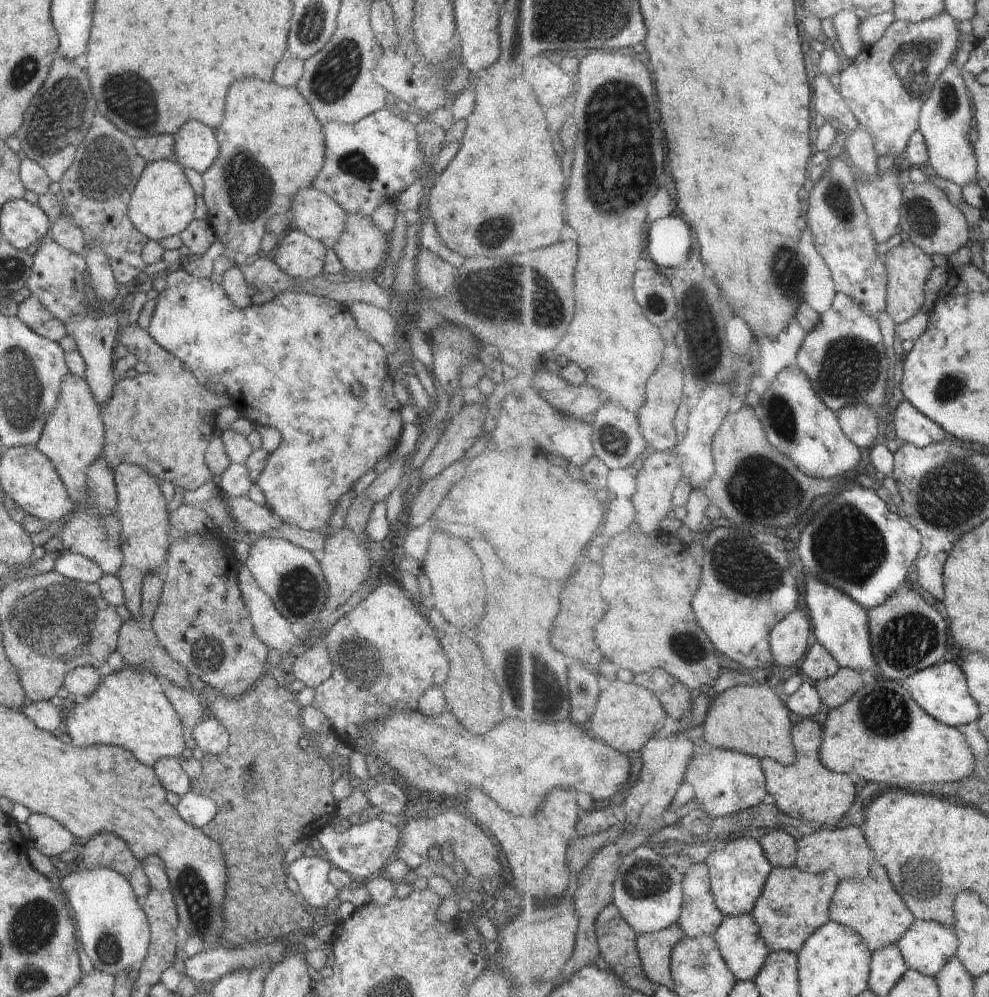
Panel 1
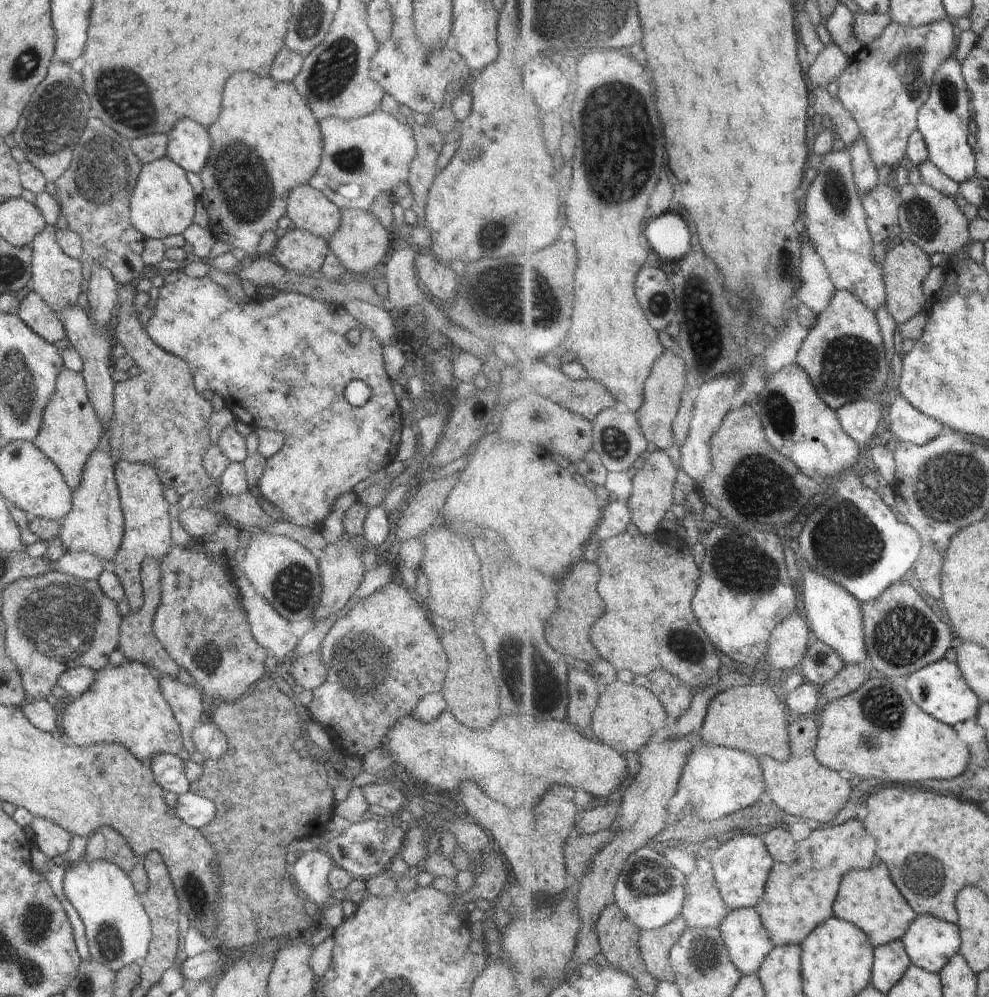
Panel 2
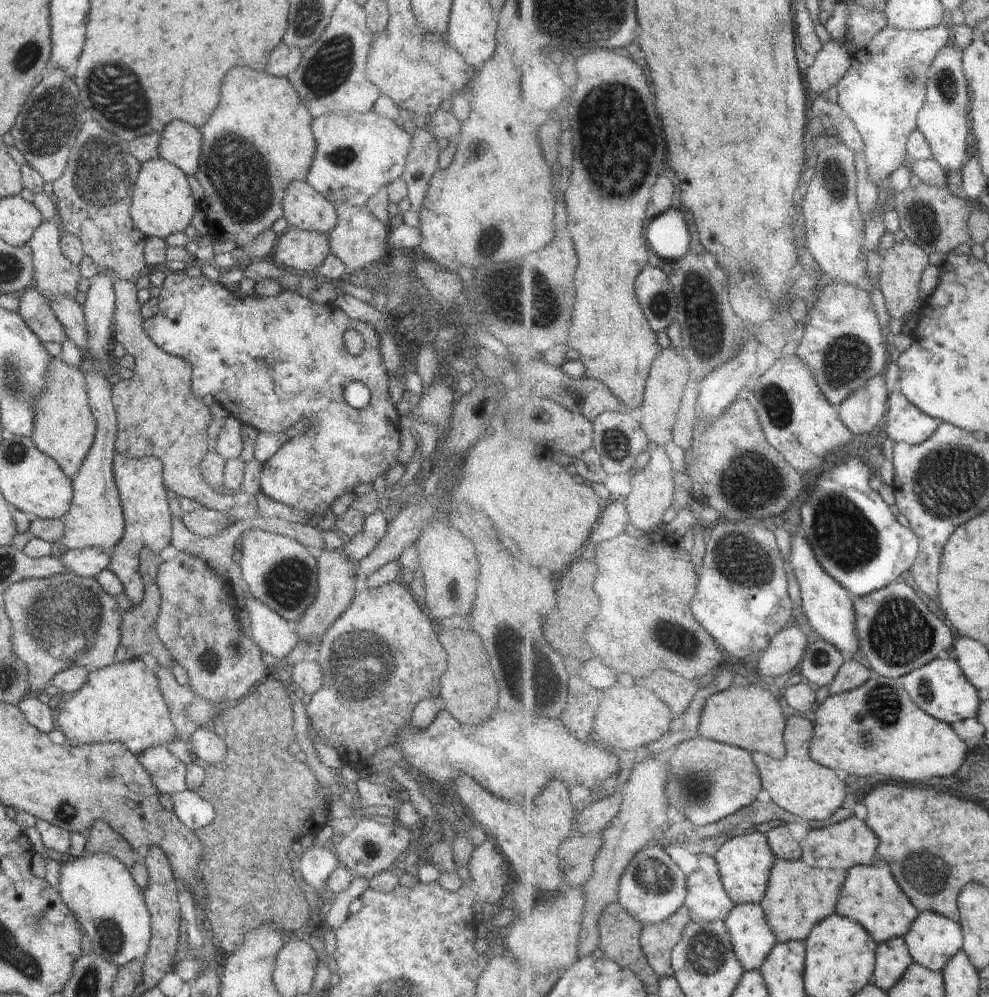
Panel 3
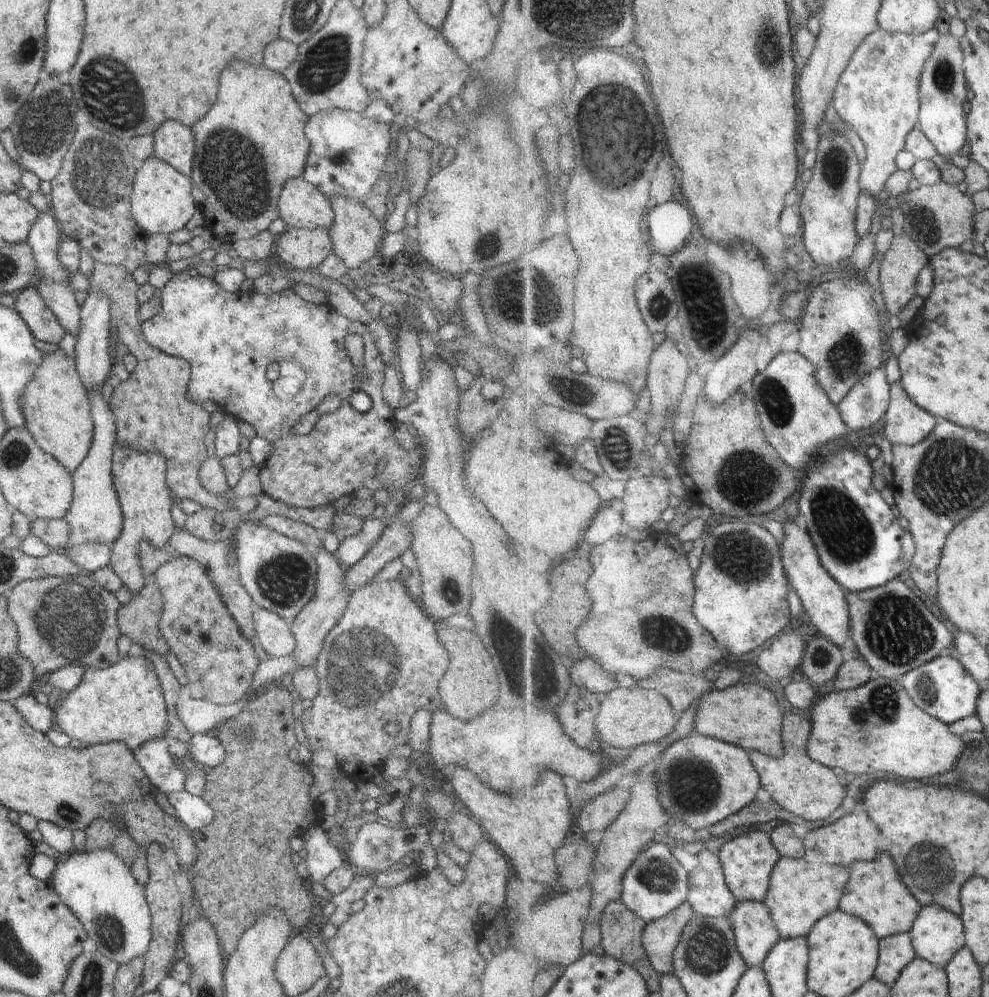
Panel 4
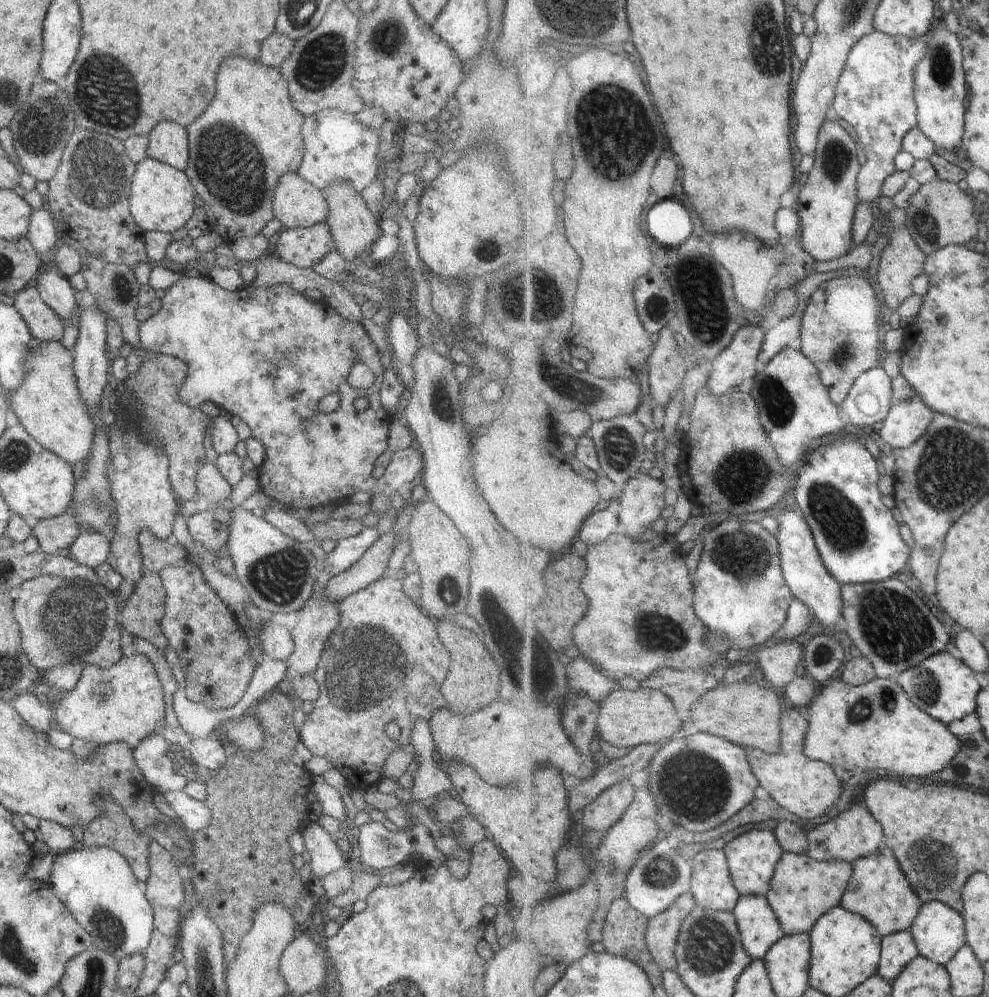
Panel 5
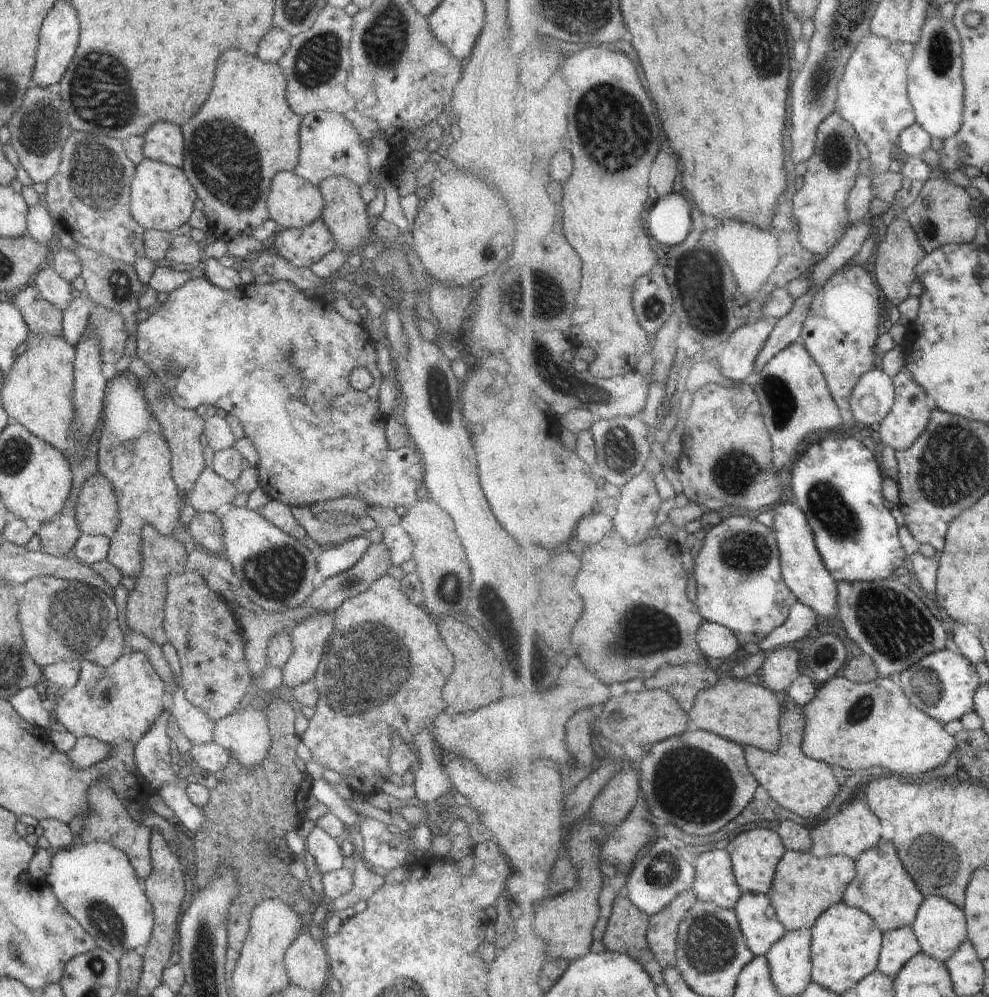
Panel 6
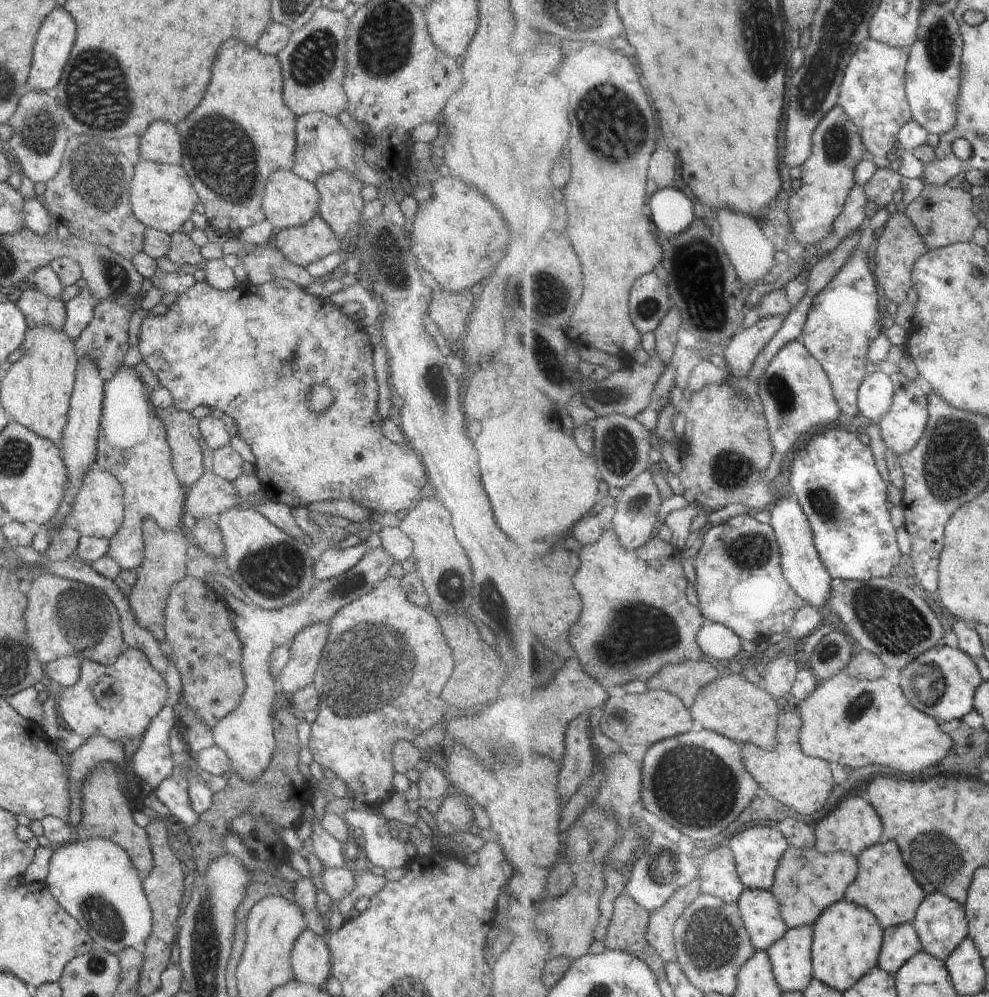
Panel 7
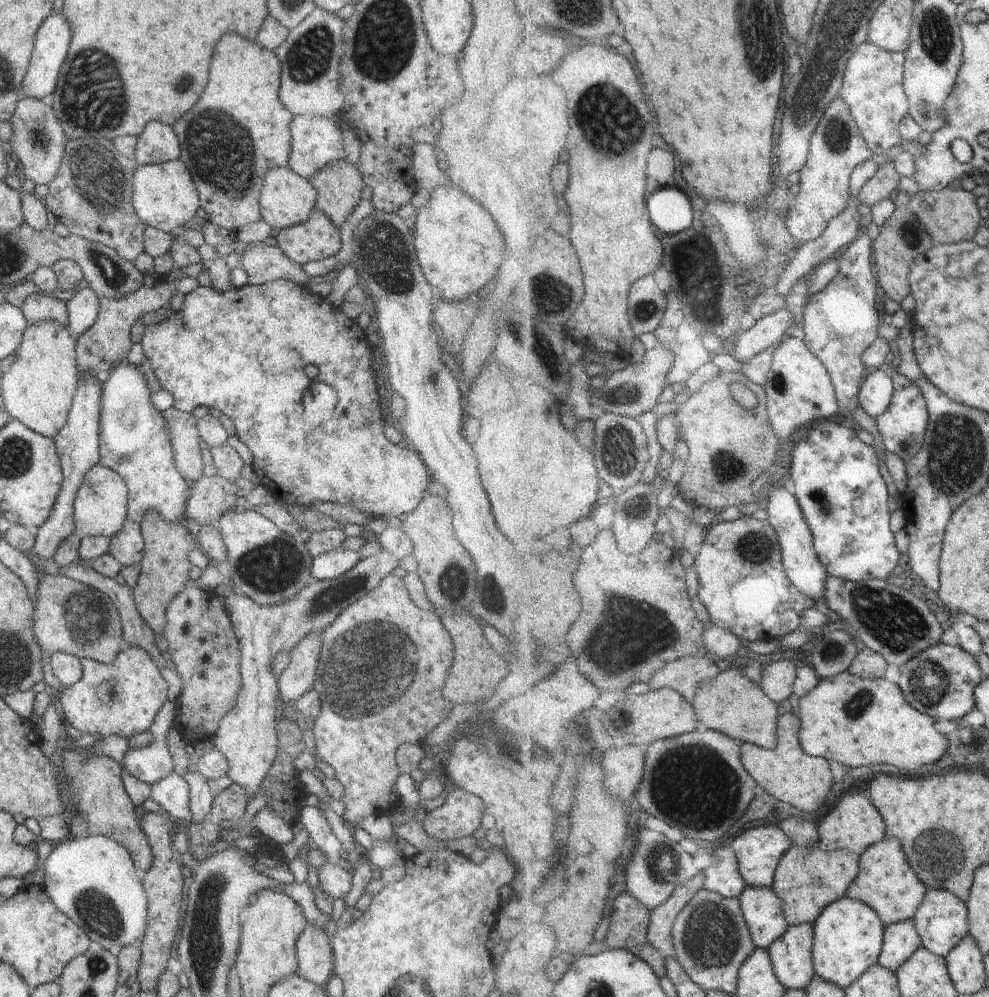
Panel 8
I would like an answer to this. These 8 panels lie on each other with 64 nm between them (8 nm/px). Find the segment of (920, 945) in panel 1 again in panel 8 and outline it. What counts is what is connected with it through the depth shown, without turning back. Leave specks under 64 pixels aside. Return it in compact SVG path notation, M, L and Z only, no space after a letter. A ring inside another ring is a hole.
M946 888L929 889L923 905L916 914L915 922L923 938L924 947L932 950L934 954L947 957L956 946L971 934L971 916L968 903L964 902L958 894Z

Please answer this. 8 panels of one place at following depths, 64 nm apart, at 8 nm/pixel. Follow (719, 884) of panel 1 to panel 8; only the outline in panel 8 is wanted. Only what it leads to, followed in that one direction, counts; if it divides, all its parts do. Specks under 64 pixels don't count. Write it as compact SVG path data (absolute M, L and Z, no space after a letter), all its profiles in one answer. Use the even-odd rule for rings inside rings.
M779 824L748 829L730 843L739 855L740 870L747 880L748 886L766 888L773 888L780 863L795 845L792 838L784 832L783 827Z

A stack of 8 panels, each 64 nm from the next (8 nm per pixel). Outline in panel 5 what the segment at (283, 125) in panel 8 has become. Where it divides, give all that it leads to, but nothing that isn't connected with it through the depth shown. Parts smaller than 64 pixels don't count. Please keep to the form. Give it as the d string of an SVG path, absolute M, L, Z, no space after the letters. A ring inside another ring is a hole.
M236 56L222 62L214 98L216 100L212 102L212 106L208 106L200 120L190 124L188 128L184 127L188 134L188 164L185 173L195 194L204 202L209 229L219 234L226 244L230 244L238 238L259 235L266 224L274 219L272 198L276 182L282 174L296 174L302 162L302 125L305 116L292 106L286 82L278 70Z

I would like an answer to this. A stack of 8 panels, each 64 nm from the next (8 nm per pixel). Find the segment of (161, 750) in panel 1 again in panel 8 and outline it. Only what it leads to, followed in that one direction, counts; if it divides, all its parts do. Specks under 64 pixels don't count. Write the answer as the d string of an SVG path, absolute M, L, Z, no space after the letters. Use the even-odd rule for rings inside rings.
M132 646L117 654L112 664L82 657L83 675L76 684L62 687L57 697L68 720L67 726L75 734L100 734L128 738L149 730L162 705L168 698L168 683L160 669L140 646Z

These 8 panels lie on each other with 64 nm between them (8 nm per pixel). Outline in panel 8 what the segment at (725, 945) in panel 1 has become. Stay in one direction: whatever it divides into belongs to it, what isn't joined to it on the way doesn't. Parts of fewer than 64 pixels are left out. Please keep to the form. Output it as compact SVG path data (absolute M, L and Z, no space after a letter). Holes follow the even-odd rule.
M748 886L741 902L758 948L769 949L791 928L786 904L774 888Z

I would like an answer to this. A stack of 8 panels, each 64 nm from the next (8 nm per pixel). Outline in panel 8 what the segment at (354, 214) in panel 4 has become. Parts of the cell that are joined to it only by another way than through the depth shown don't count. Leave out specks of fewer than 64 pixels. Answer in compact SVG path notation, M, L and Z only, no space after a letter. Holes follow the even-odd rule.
M338 160L332 162L328 166L324 166L322 170L316 170L308 180L316 189L318 198L316 198L315 208L324 212L324 216L340 229L340 226L348 220L348 216L352 214L353 208L360 202L360 192L365 184L361 177L361 172L357 167L348 160Z

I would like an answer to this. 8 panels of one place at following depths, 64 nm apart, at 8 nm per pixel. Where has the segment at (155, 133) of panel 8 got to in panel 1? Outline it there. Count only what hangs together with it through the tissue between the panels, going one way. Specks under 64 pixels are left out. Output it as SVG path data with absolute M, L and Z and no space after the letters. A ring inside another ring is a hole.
M186 122L174 135L174 154L176 162L185 168L192 168L199 174L208 170L220 154L220 146L212 128L200 122Z

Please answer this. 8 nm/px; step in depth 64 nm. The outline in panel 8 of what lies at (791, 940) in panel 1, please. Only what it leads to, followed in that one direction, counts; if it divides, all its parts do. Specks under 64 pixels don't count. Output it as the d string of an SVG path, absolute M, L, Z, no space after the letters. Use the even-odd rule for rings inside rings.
M795 844L780 863L773 888L786 904L787 918L791 926L815 923L832 902L846 896L858 874L860 856L854 850L825 851L820 846L808 848Z

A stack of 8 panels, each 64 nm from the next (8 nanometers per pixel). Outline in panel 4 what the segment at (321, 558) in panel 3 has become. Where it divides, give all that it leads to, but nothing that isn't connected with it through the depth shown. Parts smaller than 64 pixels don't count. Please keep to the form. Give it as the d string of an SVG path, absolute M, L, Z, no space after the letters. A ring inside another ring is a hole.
M311 549L313 557L317 562L316 586L312 600L304 606L298 616L295 616L290 630L296 639L294 650L294 660L298 662L298 667L315 666L326 635L340 622L340 617L346 610L350 590L344 586L345 570L342 564L336 560L336 556L323 549Z

